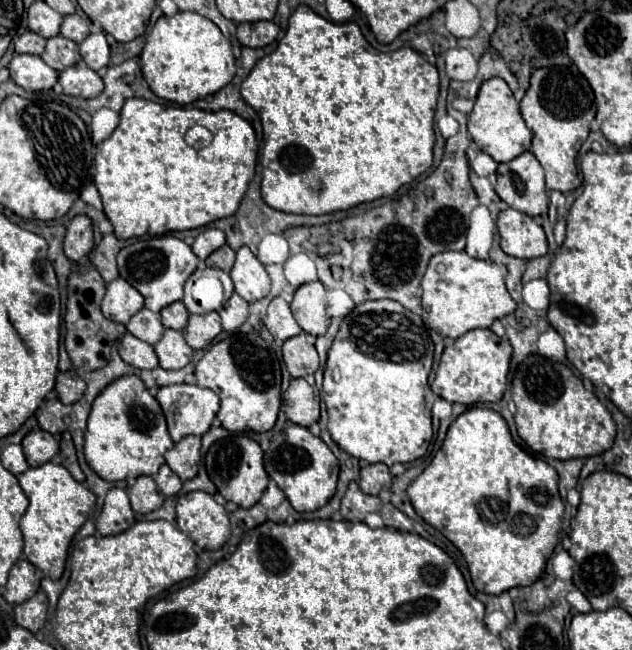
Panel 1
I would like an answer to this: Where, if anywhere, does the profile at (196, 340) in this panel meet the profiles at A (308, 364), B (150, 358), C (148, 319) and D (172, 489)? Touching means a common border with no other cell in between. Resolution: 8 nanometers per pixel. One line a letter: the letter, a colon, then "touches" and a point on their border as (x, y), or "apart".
A: apart
B: apart
C: apart
D: apart

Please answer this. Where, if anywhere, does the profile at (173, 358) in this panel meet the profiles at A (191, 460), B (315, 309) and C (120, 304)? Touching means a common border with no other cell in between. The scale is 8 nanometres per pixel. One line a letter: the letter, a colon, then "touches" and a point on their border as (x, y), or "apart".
A: apart
B: apart
C: apart

